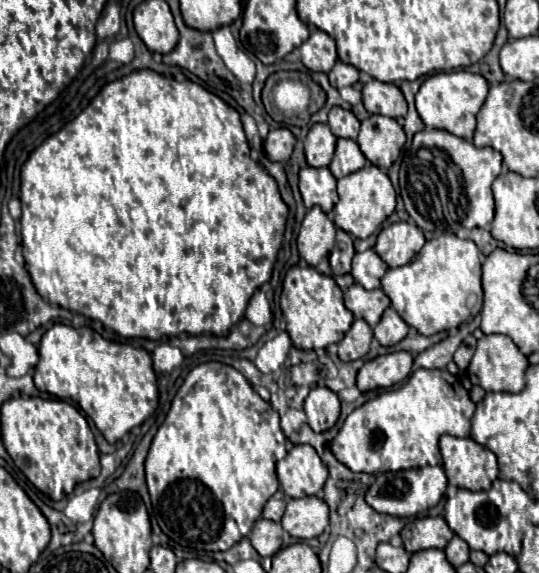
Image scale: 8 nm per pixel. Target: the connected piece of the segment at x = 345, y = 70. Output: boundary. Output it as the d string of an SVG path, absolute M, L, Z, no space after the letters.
M336 62L336 66L330 70L330 74L328 74L328 78L330 78L330 84L334 86L334 88L344 88L344 86L354 86L356 82L358 82L358 70L354 68L354 66L350 66L350 64L344 64L344 62Z

